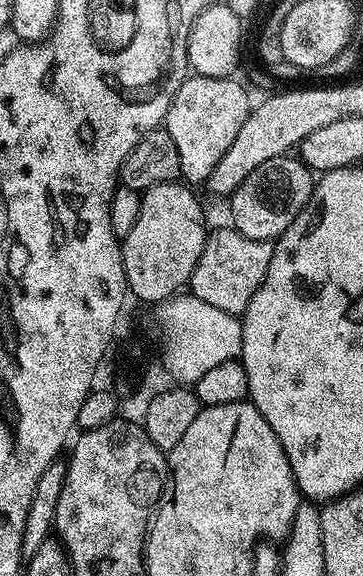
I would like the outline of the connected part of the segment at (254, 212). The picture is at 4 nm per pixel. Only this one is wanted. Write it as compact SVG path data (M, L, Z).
M285 153L278 158L264 160L264 164L253 170L244 180L244 184L240 184L229 195L233 229L252 240L277 240L308 204L315 181L315 175L297 156Z

